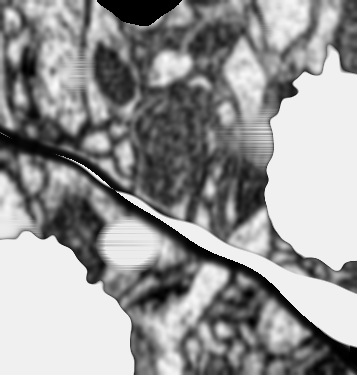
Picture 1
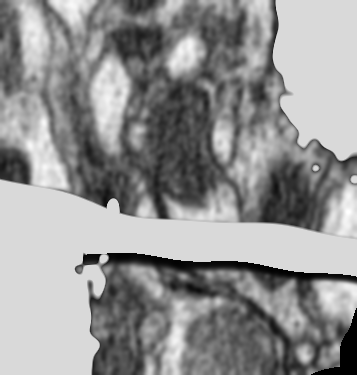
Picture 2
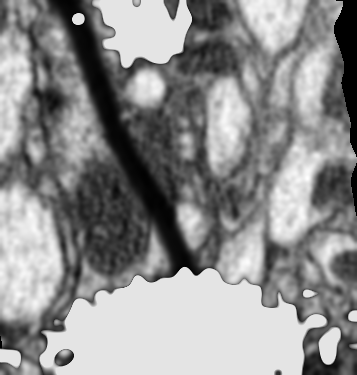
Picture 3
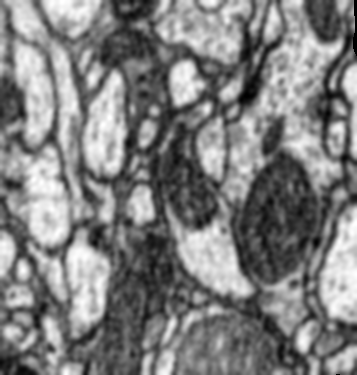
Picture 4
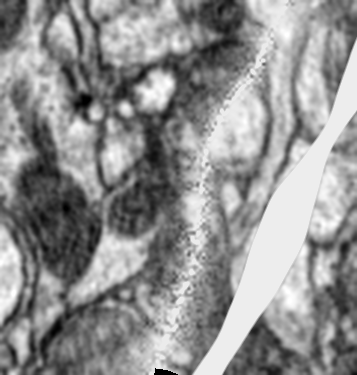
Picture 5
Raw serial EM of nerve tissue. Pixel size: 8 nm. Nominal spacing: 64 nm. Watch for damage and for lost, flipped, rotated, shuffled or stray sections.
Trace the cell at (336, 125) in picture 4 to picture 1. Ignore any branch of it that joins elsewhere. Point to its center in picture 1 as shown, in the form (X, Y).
(34, 180)

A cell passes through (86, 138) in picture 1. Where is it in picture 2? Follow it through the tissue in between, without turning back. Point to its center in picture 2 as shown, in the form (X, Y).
(247, 110)

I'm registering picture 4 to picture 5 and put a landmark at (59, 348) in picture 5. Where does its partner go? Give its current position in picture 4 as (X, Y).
(263, 349)

